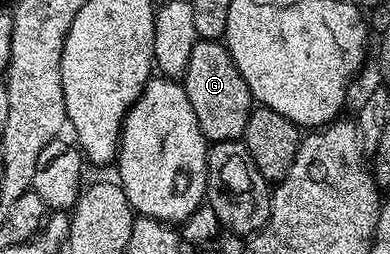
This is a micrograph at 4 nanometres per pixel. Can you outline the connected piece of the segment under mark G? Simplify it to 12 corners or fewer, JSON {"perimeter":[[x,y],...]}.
{"perimeter":[[197,38],[182,82],[209,144],[239,140],[254,100],[223,42]]}

